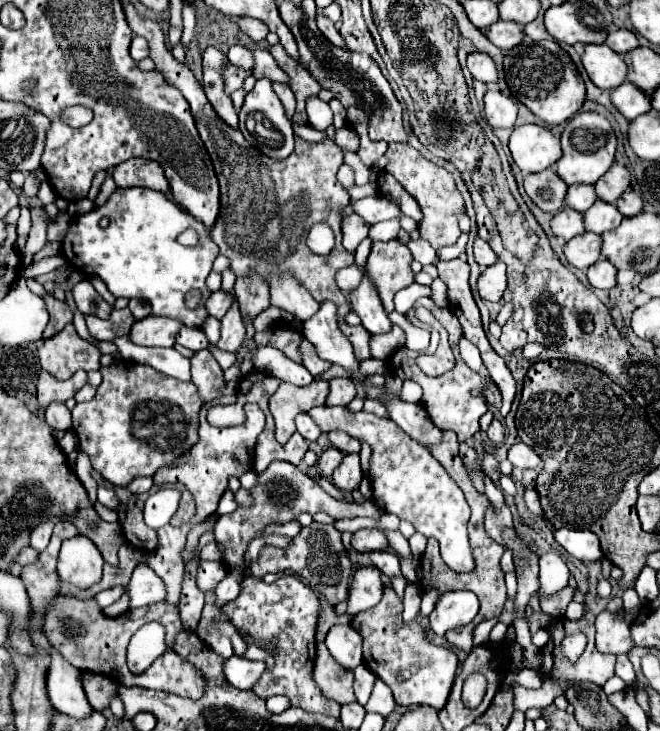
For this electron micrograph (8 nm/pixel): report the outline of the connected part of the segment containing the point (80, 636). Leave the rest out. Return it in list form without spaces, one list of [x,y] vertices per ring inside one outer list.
[[[57,597],[57,601],[53,601],[53,605],[49,607],[49,615],[45,617],[45,627],[43,627],[43,635],[49,639],[49,643],[53,647],[57,647],[57,651],[77,669],[81,671],[95,671],[95,673],[105,673],[113,679],[117,679],[119,683],[131,687],[131,685],[143,685],[141,679],[137,675],[133,675],[127,669],[125,663],[125,651],[127,651],[127,643],[131,639],[131,635],[149,621],[159,621],[167,635],[165,641],[172,648],[175,636],[183,631],[181,619],[177,608],[167,602],[155,603],[155,605],[144,606],[141,608],[129,609],[127,615],[119,615],[115,619],[105,617],[101,607],[97,605],[95,599],[89,601],[81,601],[77,597]]]

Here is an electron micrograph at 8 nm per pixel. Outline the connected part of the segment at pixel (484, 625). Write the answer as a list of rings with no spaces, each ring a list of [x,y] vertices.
[[[495,617],[490,621],[487,620],[479,623],[479,625],[475,627],[475,631],[473,631],[473,641],[475,641],[475,645],[485,645],[489,643],[490,631],[498,621],[498,617]]]

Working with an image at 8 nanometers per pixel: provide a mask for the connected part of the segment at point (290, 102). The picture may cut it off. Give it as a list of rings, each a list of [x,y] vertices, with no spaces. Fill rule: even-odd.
[[[273,83],[273,89],[277,93],[277,97],[281,99],[285,111],[289,113],[289,117],[293,117],[293,111],[295,111],[295,95],[293,91],[289,89],[289,85],[283,85],[283,83]]]

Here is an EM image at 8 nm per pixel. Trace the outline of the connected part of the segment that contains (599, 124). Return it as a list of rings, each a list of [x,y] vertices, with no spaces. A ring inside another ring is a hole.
[[[581,111],[563,129],[561,147],[563,147],[563,157],[555,165],[557,175],[567,185],[573,185],[573,183],[589,183],[589,185],[593,185],[613,165],[615,151],[617,151],[617,137],[613,133],[609,121],[603,115],[599,115],[599,113],[583,113]]]

